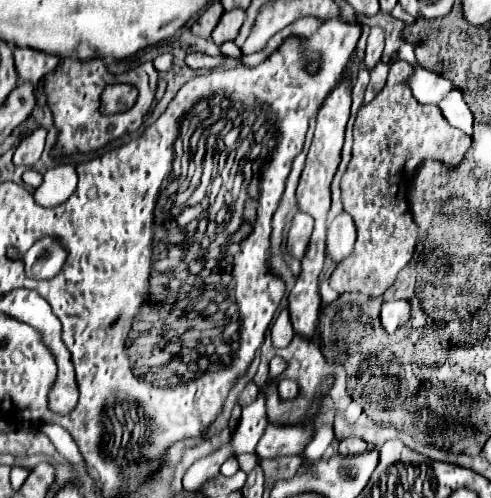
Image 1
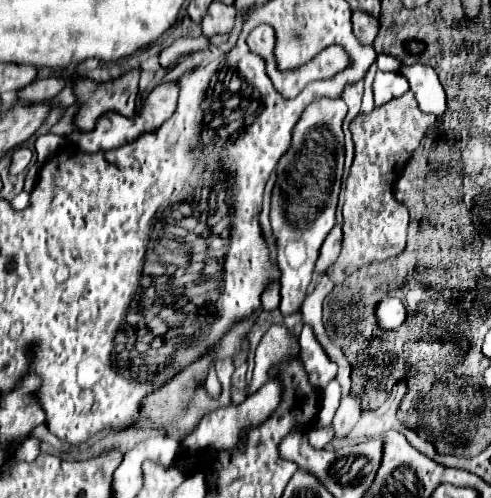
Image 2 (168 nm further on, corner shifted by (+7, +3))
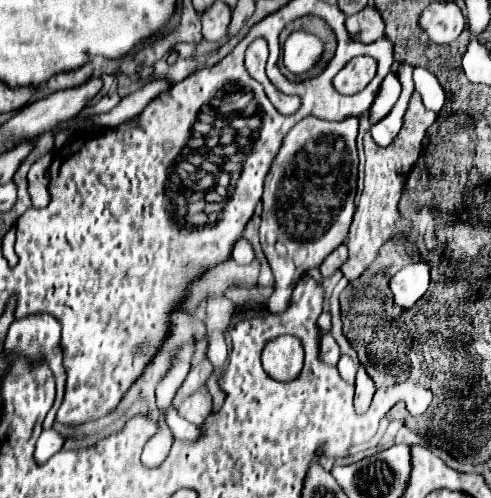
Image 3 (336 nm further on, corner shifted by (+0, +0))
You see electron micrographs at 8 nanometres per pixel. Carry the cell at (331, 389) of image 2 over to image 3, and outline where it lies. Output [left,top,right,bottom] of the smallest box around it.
[336,355,356,383]

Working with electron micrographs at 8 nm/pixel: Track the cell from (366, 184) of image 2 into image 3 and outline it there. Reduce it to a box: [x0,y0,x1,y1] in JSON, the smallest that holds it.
[340,91,436,281]

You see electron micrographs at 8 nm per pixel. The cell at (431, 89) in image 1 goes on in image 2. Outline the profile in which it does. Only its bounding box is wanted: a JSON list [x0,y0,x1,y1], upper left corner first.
[373,70,409,106]

